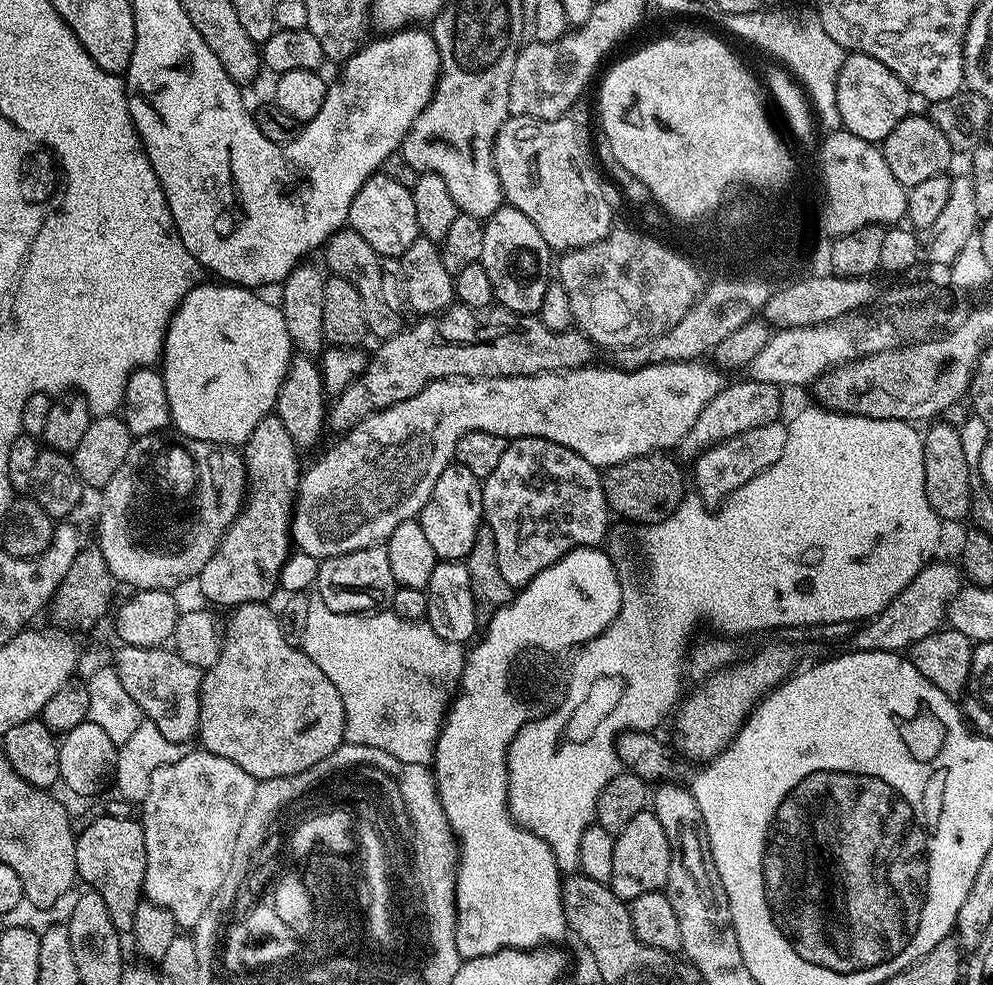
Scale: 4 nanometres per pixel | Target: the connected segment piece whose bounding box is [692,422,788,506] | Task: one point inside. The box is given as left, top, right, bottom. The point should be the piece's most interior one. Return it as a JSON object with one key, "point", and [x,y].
{"point":[720,471]}

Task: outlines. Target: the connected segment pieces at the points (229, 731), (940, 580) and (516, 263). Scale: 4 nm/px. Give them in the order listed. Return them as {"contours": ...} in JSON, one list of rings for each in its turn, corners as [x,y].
{"contours":[[[[267,603],[237,604],[228,616],[228,625],[223,625],[218,660],[204,672],[200,687],[200,730],[203,751],[218,754],[242,766],[257,782],[286,778],[310,769],[314,762],[334,754],[344,738],[344,707],[334,682],[314,666],[303,647],[286,642],[282,634],[279,615],[268,609]]],[[[936,560],[924,565],[903,591],[891,600],[890,606],[857,627],[860,629],[856,632],[855,651],[902,652],[919,639],[939,631],[946,620],[947,604],[962,588],[961,569],[952,564]]],[[[501,206],[483,221],[483,226],[482,254],[478,263],[490,278],[495,303],[517,314],[539,313],[540,303],[550,283],[548,275],[554,272],[554,253],[546,238],[538,234],[538,226],[534,226],[522,210],[511,206]]]]}

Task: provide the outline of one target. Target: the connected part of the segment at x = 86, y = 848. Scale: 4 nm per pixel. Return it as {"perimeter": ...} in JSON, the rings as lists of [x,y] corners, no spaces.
{"perimeter":[[[100,816],[93,824],[88,824],[84,829],[79,829],[76,837],[76,875],[81,881],[88,883],[87,887],[98,893],[102,898],[102,902],[106,902],[106,910],[110,910],[110,922],[114,922],[116,931],[121,934],[131,933],[134,926],[134,914],[138,910],[138,906],[142,902],[144,896],[144,879],[146,878],[146,838],[144,837],[144,827],[140,825],[139,819],[132,818],[127,820],[124,816]]]}

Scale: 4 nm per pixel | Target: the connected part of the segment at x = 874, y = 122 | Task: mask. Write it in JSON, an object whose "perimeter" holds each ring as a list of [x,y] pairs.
{"perimeter":[[[864,52],[845,55],[837,76],[837,108],[843,131],[863,140],[883,142],[890,130],[910,115],[908,99],[908,88],[890,69],[882,66],[878,58],[867,56]]]}

